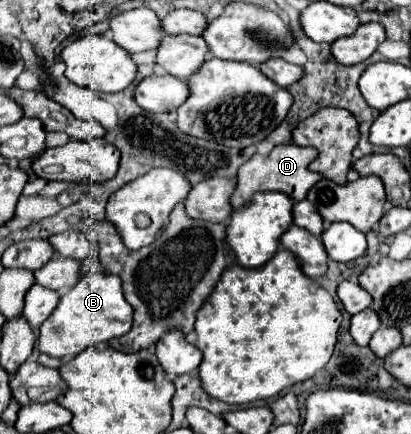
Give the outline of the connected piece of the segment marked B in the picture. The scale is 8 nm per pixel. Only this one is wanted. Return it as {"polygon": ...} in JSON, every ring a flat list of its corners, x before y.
{"polygon":[[104,272,86,274,72,290,68,290,60,298,60,304,48,316,48,320,42,322,36,350,52,358,78,356,88,346,108,342,110,338,120,338,122,334,126,334,132,328,132,314,134,308,130,308,124,298,120,276]]}

